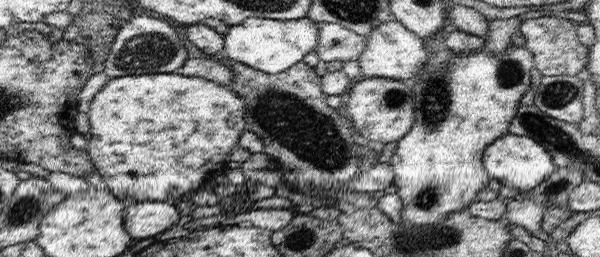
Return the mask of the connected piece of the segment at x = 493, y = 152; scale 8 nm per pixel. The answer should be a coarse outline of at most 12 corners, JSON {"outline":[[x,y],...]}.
{"outline":[[510,132],[487,146],[489,179],[530,192],[556,167],[537,140]]}

